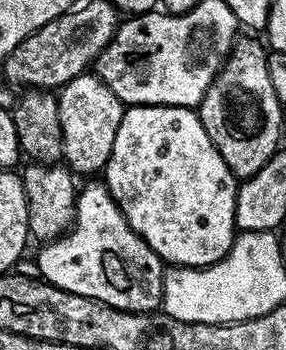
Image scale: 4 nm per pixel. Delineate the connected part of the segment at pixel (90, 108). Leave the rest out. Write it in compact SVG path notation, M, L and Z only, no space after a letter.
M84 74L73 78L64 88L58 89L59 113L61 114L61 128L63 130L63 160L66 167L72 173L83 178L91 178L94 172L102 173L109 162L109 154L113 154L113 138L117 138L117 126L121 126L121 118L125 111L123 101L105 86L105 82L100 76L94 74Z

